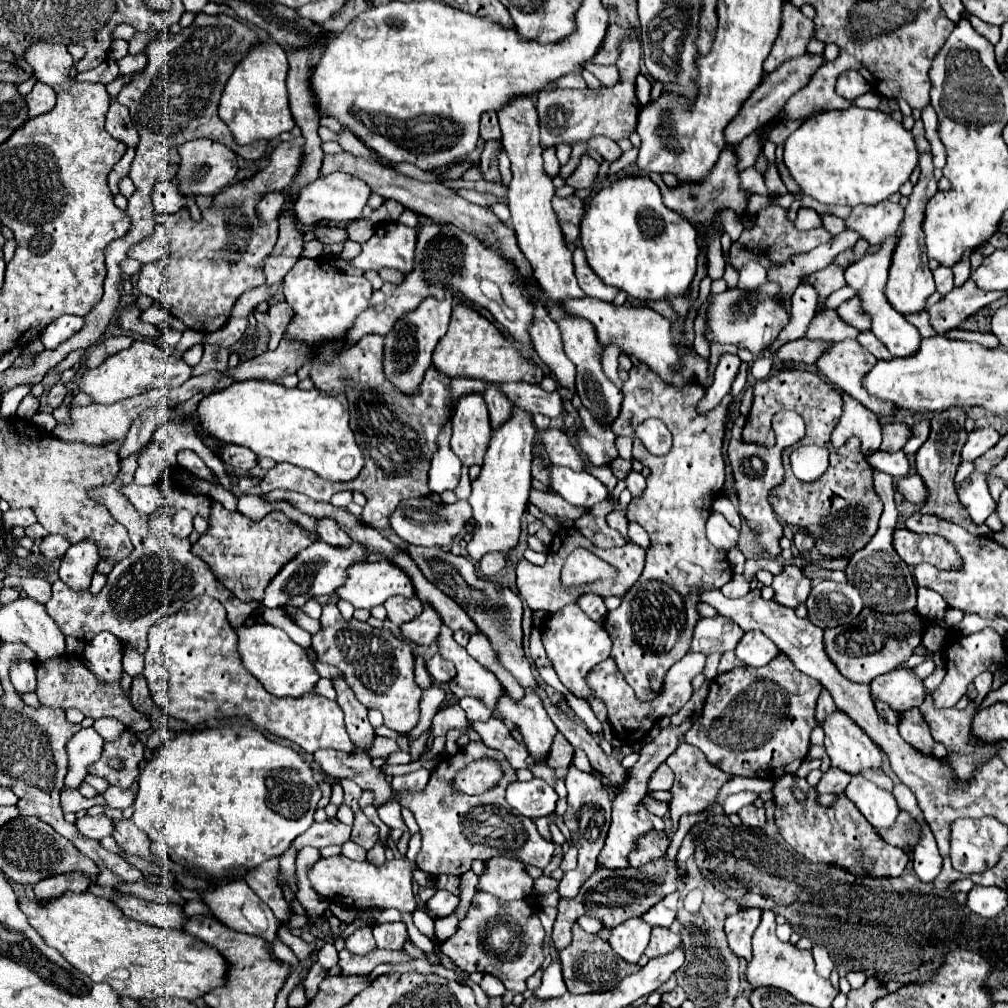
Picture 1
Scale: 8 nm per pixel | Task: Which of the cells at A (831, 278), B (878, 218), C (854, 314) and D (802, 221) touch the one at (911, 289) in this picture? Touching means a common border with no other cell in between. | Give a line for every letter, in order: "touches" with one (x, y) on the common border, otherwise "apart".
A: apart
B: touches (901, 221)
C: apart
D: apart

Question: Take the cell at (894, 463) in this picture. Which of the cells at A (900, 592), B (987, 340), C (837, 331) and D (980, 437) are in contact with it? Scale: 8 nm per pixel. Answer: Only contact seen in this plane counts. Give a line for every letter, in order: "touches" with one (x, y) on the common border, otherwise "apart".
A: touches (881, 470)
B: apart
C: apart
D: apart

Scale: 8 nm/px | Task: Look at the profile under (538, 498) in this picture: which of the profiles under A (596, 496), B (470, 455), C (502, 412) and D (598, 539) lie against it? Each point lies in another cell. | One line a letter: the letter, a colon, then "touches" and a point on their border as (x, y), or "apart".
A: touches (568, 501)
B: apart
C: apart
D: touches (583, 515)

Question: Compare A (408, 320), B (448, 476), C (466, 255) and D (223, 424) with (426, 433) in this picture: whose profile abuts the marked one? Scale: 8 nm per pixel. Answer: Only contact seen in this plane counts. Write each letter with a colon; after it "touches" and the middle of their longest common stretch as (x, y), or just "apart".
A: touches (390, 381)
B: touches (433, 454)
C: touches (362, 337)
D: touches (354, 438)

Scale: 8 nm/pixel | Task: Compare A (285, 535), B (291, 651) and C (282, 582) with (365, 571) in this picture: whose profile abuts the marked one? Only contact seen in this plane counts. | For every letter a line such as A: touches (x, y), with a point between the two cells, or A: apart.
A: apart
B: apart
C: touches (348, 573)

